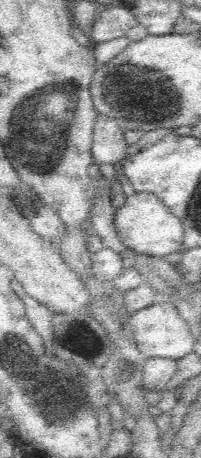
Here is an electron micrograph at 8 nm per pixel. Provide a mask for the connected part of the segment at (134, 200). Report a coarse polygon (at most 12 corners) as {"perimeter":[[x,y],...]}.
{"perimeter":[[150,192],[127,196],[114,227],[128,251],[183,250],[177,216]]}

